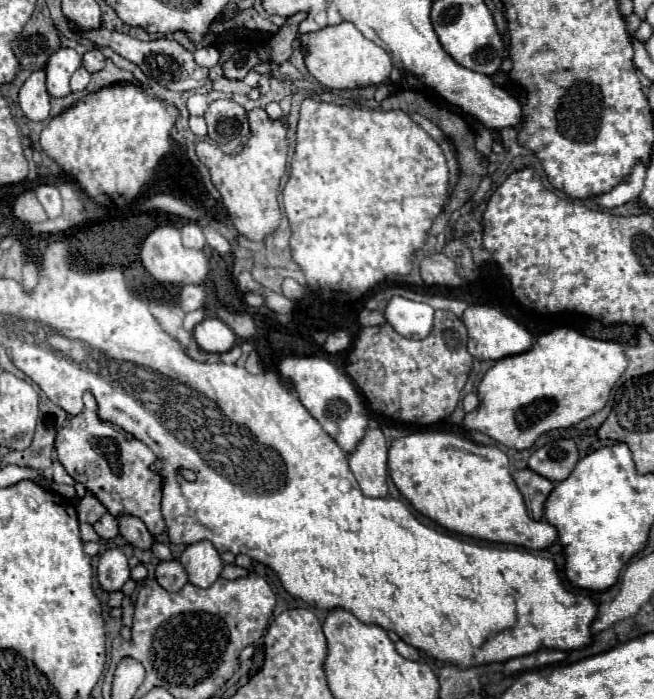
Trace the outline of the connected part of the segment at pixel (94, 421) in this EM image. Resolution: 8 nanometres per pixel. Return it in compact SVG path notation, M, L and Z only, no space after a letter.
M84 392L84 410L82 414L70 416L68 424L60 428L56 436L58 460L66 472L80 484L86 486L98 500L108 508L112 516L132 514L144 520L152 536L158 536L166 530L164 518L160 514L160 496L162 496L162 476L152 470L158 460L156 454L132 434L126 434L120 426L98 418L96 398L90 392Z

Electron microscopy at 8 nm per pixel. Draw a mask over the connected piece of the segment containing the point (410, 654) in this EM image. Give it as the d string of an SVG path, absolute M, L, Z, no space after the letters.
M398 640L398 642L396 642L396 650L398 650L398 654L404 656L406 660L418 660L418 650L412 648L410 644L406 644L404 640Z

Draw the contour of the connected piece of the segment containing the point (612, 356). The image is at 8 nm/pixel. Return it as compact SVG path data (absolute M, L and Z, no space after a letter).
M554 328L554 330L538 336L536 344L528 352L500 358L484 374L484 378L478 386L480 406L464 416L464 426L468 430L484 432L504 446L510 446L516 450L530 448L540 434L544 434L548 430L556 430L556 428L574 426L580 420L590 418L590 414L596 414L598 410L602 410L610 396L612 386L624 374L626 366L628 366L628 358L624 354L624 346L620 342L588 338L584 334L578 334L572 328Z

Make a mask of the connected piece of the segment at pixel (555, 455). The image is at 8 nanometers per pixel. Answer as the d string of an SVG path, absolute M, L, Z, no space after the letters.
M554 440L550 444L544 444L530 456L528 468L552 482L562 482L570 476L578 458L580 456L574 440Z

